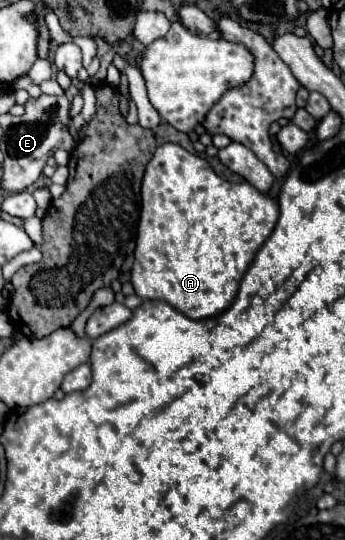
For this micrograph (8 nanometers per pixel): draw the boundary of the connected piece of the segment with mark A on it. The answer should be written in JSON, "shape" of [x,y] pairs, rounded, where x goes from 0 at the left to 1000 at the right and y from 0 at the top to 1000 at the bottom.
{"shape":[[[507,265],[467,269],[432,298],[409,346],[409,376],[391,487],[380,498],[391,543],[414,554],[484,557],[554,591],[623,587],[670,569],[722,487],[809,406],[809,380],[797,369],[751,357],[716,335],[670,339],[641,331],[588,291]]]}

